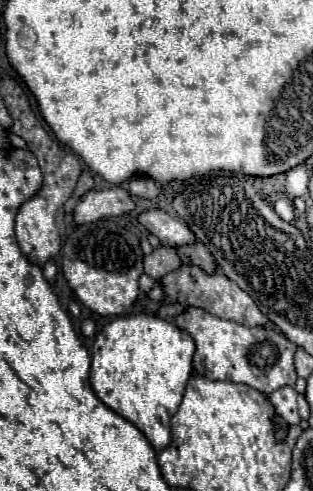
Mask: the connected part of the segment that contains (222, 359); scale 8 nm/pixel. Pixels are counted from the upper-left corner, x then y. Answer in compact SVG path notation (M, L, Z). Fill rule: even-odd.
M188 308L176 318L176 326L186 330L196 342L194 368L198 374L210 380L242 382L256 388L262 394L270 394L282 386L294 386L294 352L296 344L288 342L286 336L272 326L246 328L234 320L216 318L200 308Z

